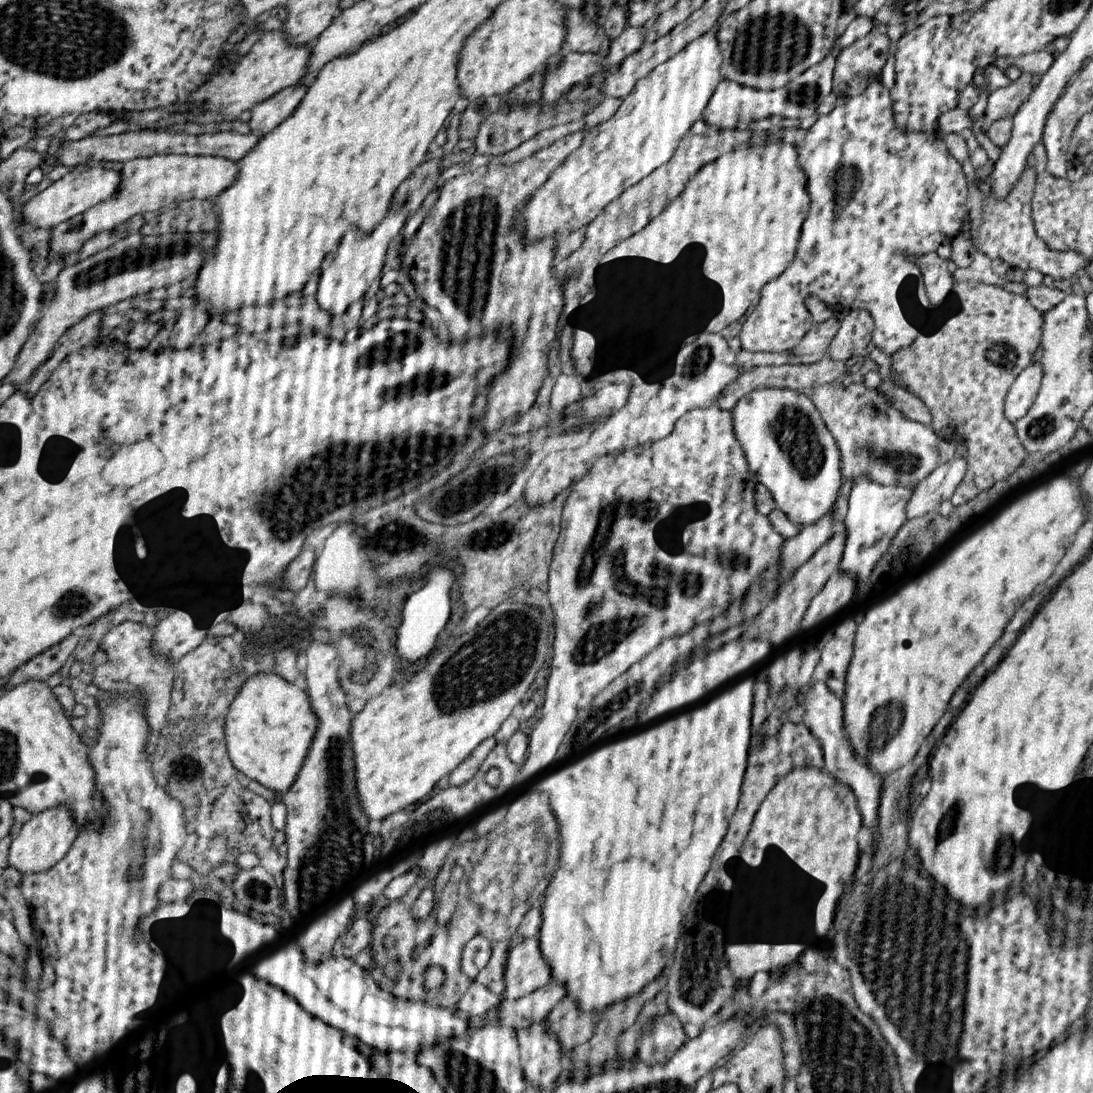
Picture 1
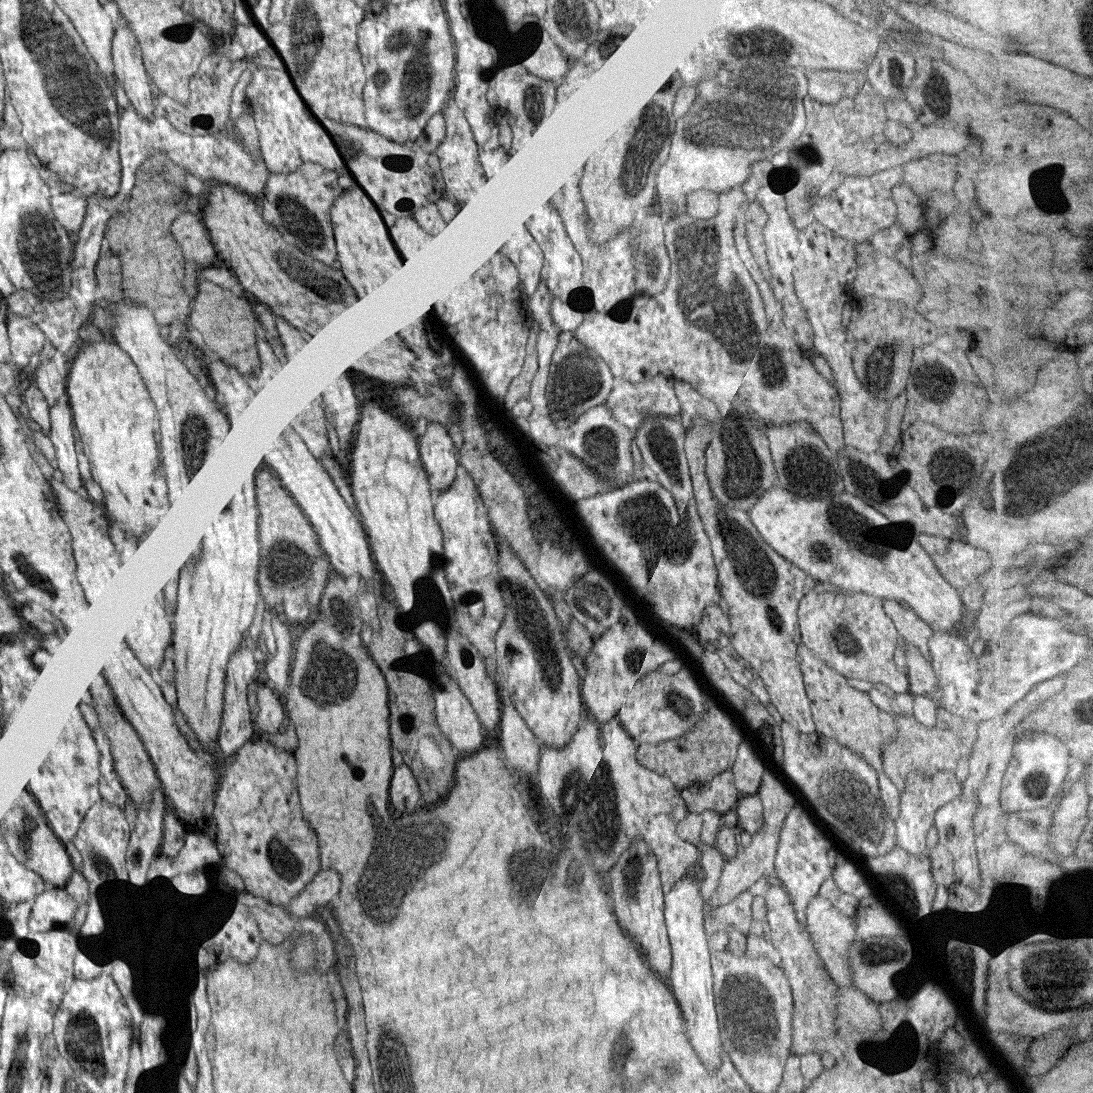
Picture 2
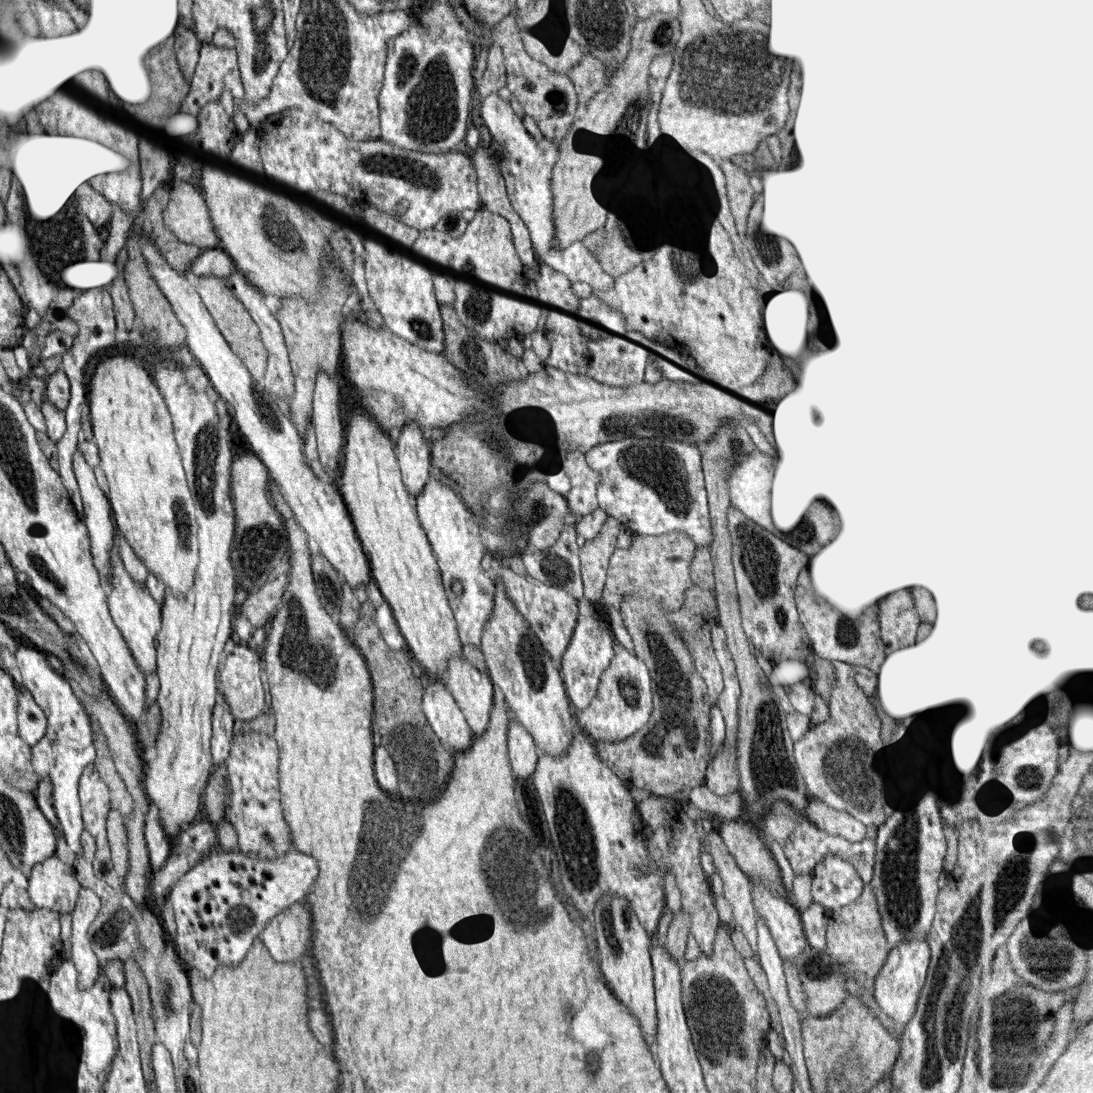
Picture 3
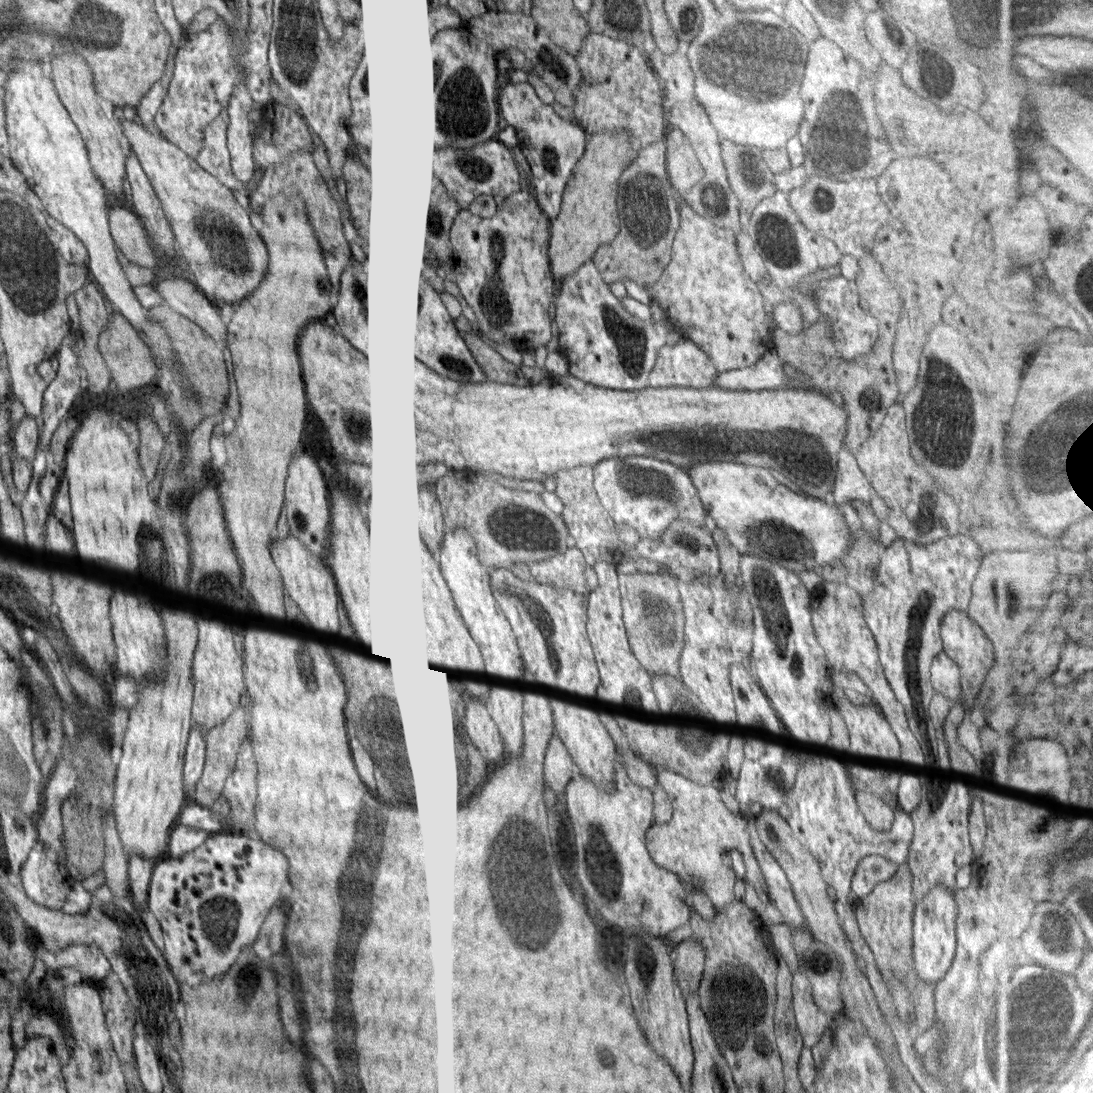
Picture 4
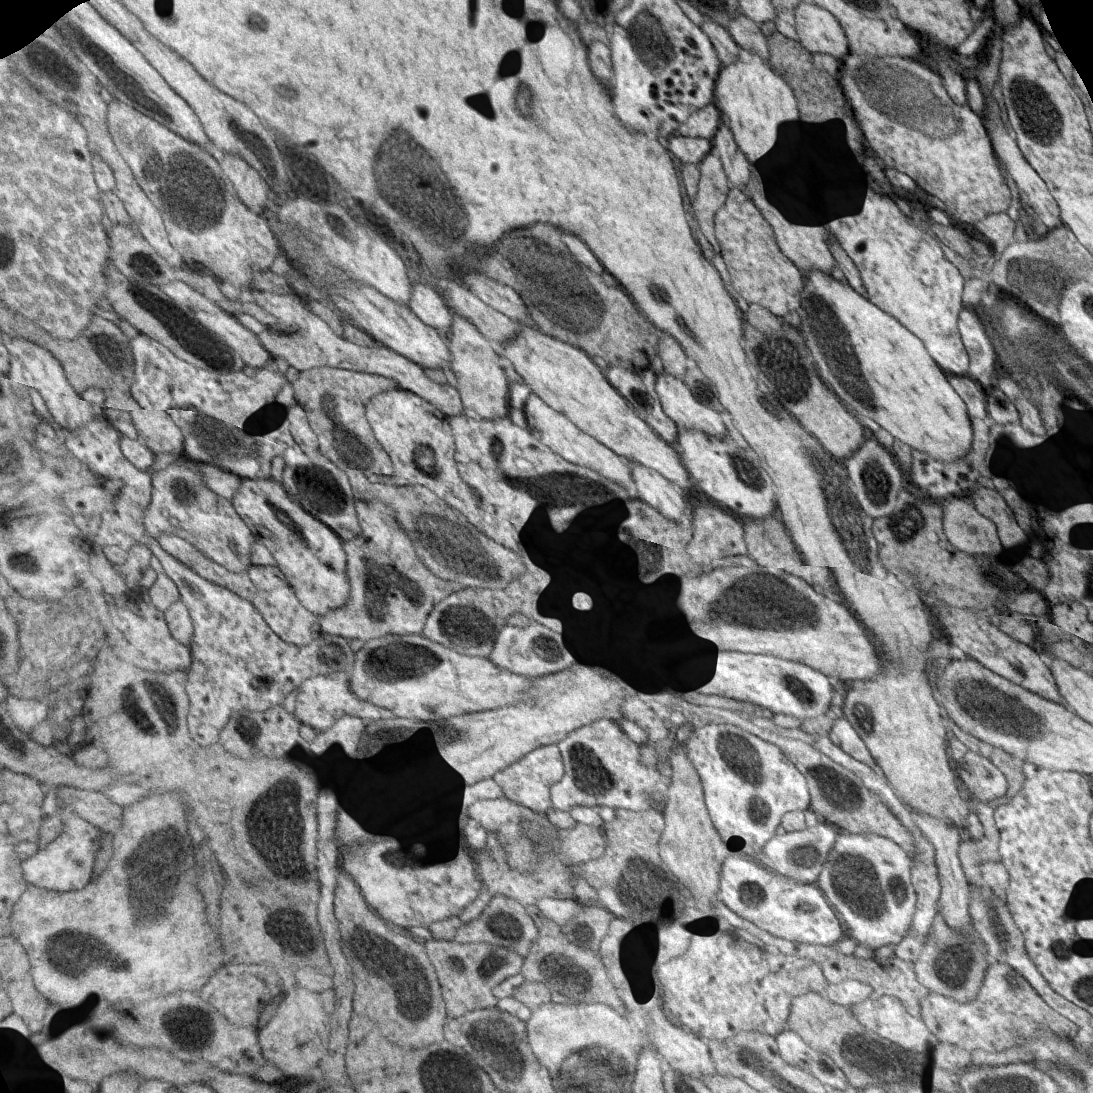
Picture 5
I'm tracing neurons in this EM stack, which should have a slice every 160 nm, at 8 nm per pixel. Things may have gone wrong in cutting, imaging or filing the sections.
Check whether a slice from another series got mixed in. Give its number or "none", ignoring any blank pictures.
1

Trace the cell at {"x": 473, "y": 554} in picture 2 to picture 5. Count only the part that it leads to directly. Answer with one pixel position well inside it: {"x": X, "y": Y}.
{"x": 563, "y": 438}

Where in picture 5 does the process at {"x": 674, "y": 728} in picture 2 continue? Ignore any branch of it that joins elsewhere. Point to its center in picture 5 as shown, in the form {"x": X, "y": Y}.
{"x": 417, "y": 438}

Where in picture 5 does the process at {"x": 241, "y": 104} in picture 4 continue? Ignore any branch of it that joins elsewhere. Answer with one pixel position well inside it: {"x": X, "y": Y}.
{"x": 983, "y": 781}

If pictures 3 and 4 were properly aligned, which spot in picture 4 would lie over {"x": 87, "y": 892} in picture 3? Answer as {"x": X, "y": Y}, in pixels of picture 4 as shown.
{"x": 70, "y": 886}

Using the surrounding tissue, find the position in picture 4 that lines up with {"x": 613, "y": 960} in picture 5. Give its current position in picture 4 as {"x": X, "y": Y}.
{"x": 695, "y": 158}

